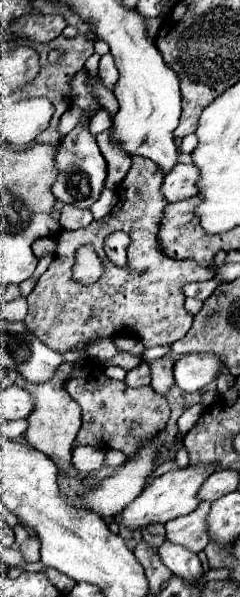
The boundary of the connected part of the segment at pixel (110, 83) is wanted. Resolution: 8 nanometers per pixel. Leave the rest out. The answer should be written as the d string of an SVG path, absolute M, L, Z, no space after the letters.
M110 53L102 56L98 76L100 76L100 82L102 82L110 92L114 92L114 86L116 86L116 80L118 80L118 70L116 70L116 66L114 66L114 60L112 60Z

